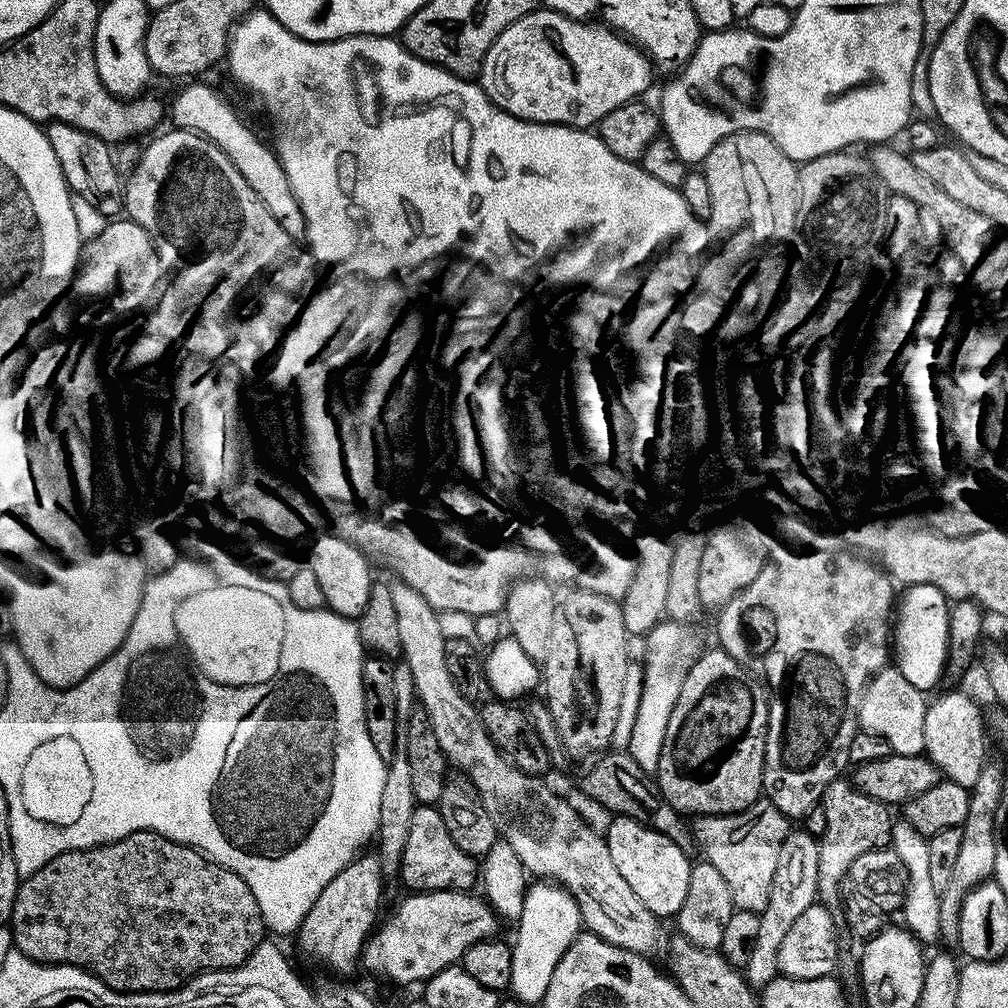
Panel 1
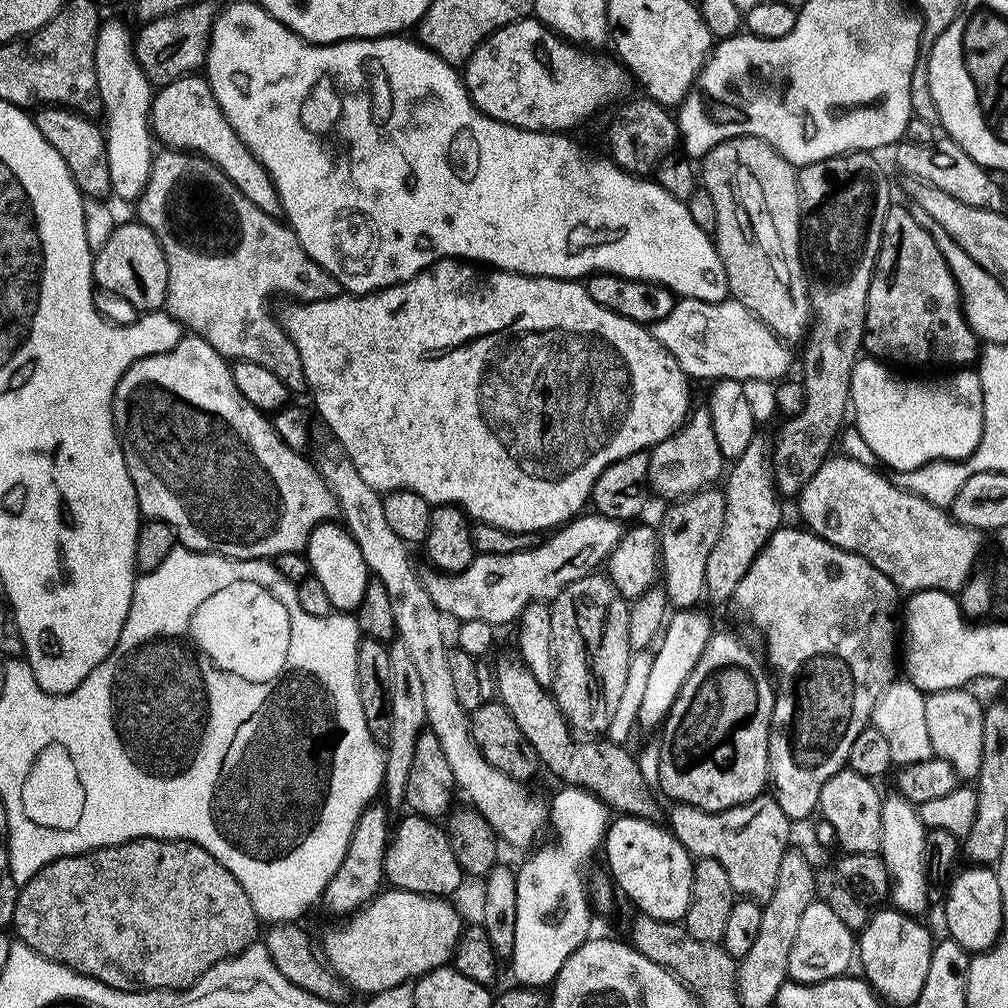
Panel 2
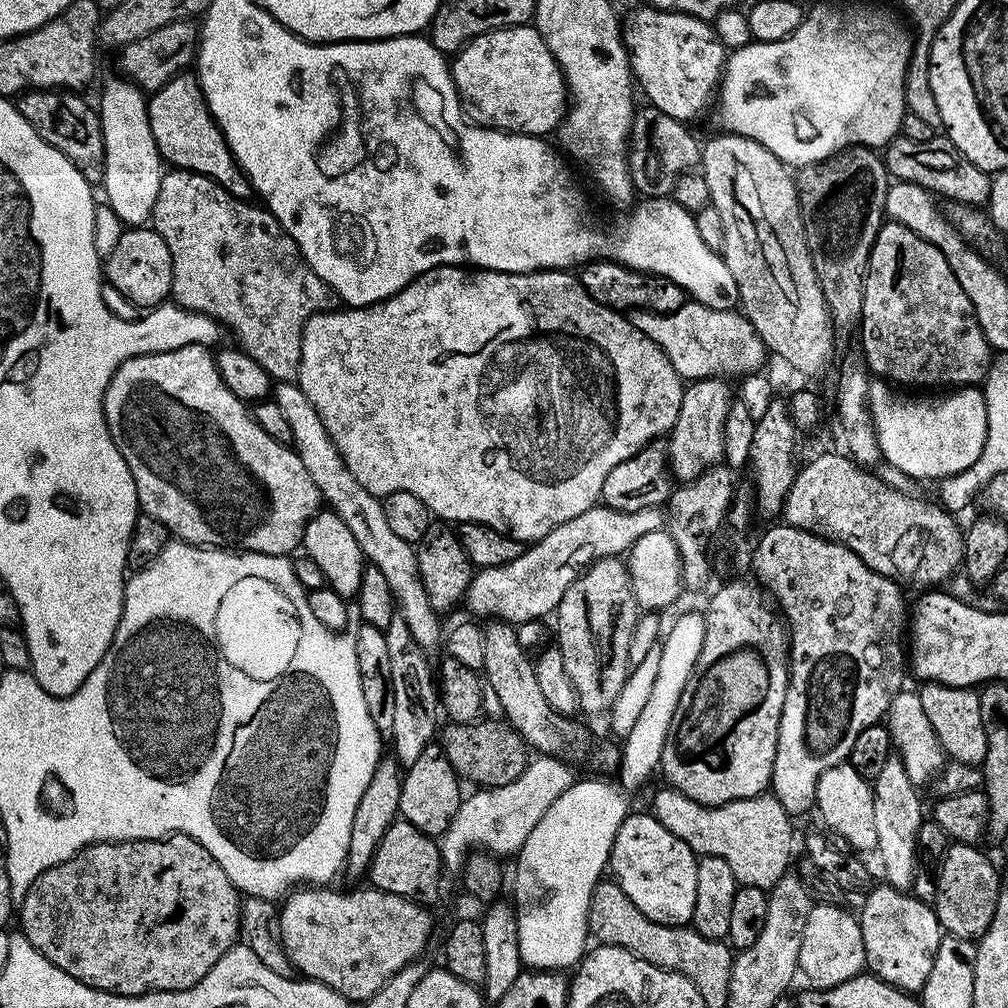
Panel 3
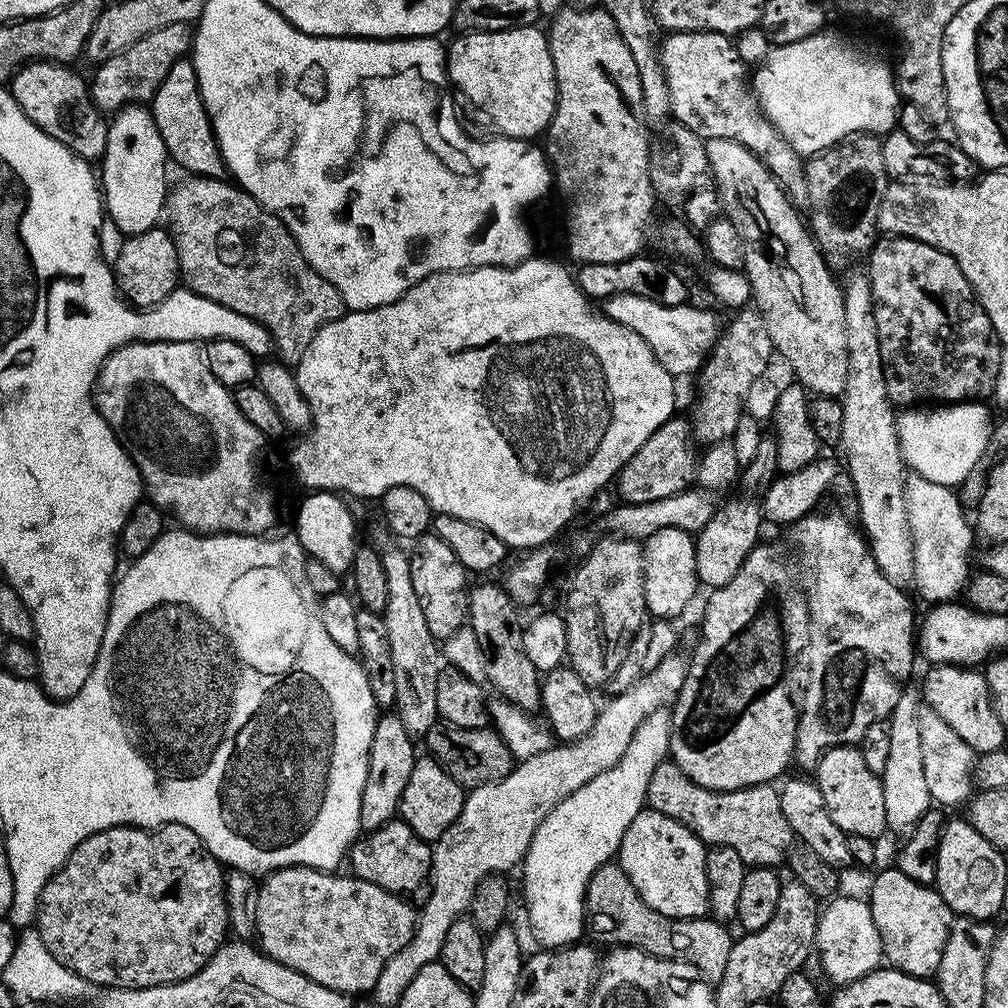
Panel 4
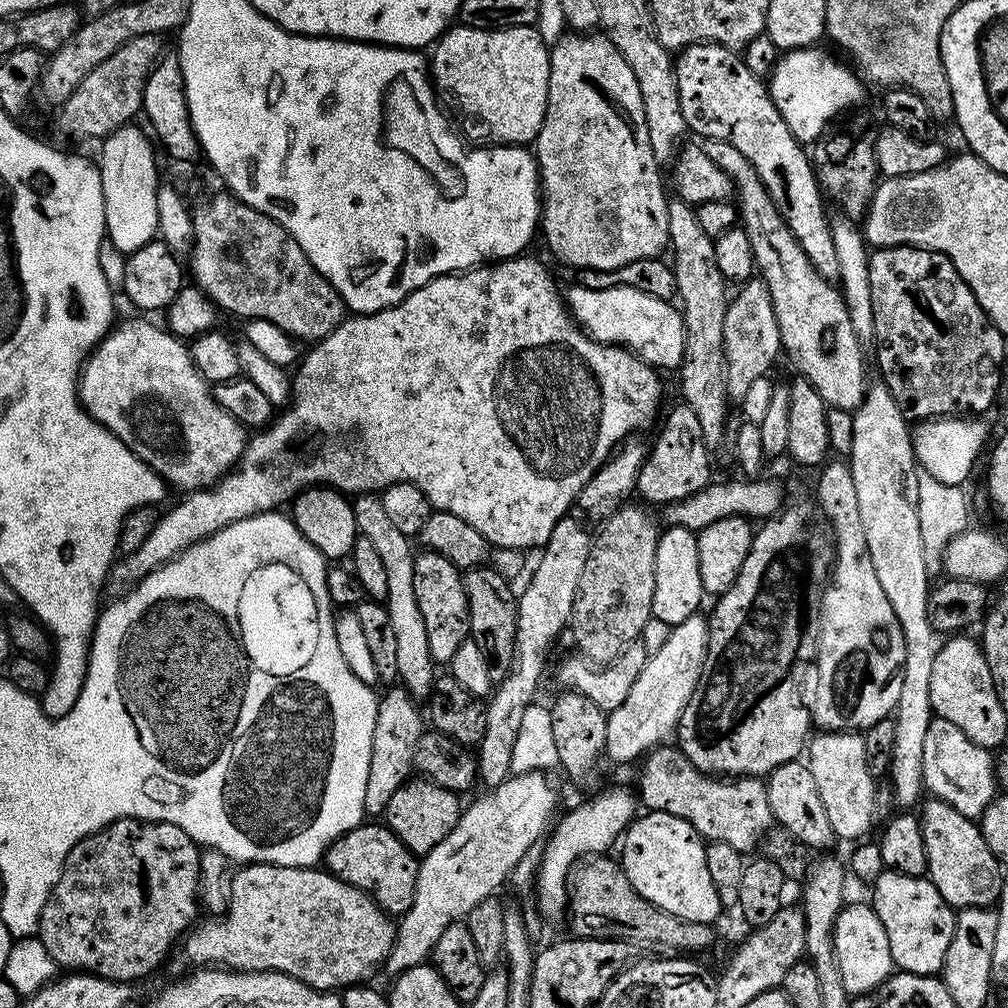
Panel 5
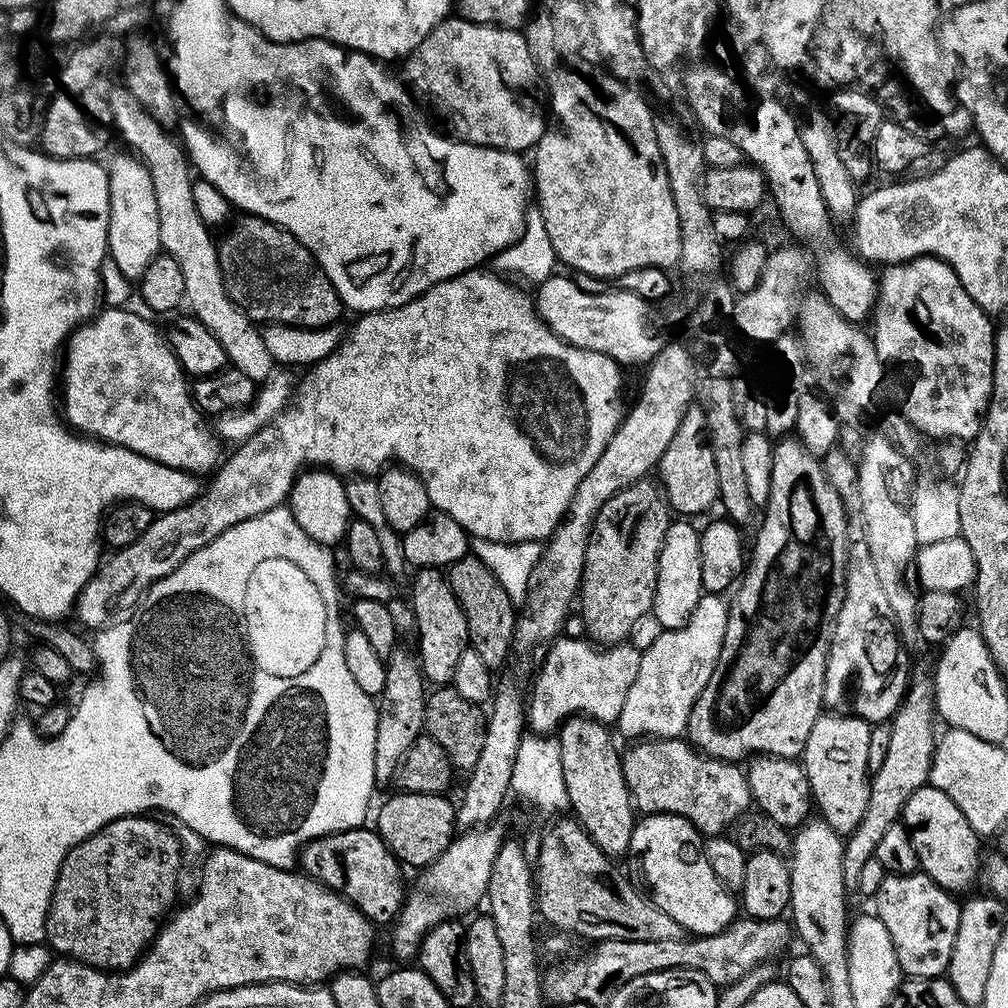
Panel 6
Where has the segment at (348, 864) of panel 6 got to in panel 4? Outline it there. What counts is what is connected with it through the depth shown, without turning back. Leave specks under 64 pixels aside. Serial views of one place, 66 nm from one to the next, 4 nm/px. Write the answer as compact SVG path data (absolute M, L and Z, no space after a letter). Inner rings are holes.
M394 818L389 824L383 824L367 837L368 845L360 852L356 860L357 873L372 884L382 886L388 892L409 894L429 883L432 874L433 845L429 841L418 838L408 823Z

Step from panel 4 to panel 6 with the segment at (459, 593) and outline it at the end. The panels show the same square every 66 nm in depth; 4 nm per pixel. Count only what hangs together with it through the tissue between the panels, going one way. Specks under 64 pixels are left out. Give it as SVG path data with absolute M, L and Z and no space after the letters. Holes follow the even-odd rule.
M438 568L415 569L412 580L412 616L416 619L416 648L420 670L432 686L451 685L458 660L470 648L466 614L454 598L447 575ZM420 651L420 654L419 652Z

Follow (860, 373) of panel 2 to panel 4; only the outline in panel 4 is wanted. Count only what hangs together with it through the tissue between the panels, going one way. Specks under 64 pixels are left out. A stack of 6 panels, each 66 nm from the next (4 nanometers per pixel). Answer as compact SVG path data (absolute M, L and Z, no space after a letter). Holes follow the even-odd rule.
M970 399L943 406L912 406L901 411L896 417L897 438L907 467L930 482L949 486L963 485L964 481L977 471L976 463L983 458L984 451L988 448L988 440L990 444L994 436L994 419L992 420L991 414L988 413L987 406L980 403L984 402Z

